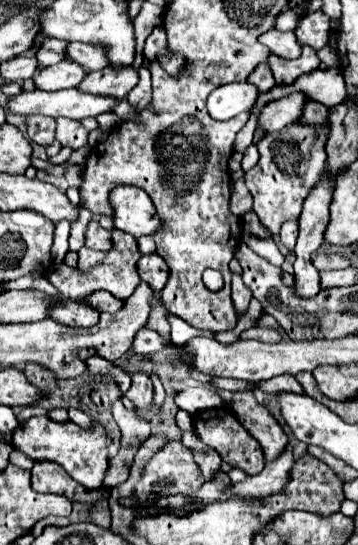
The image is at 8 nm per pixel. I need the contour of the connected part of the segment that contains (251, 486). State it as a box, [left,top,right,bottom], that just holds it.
[229,444,293,496]

